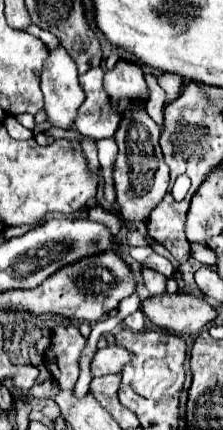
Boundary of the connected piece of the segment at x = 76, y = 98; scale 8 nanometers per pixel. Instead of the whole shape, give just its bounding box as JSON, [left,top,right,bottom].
[42,45,84,129]

